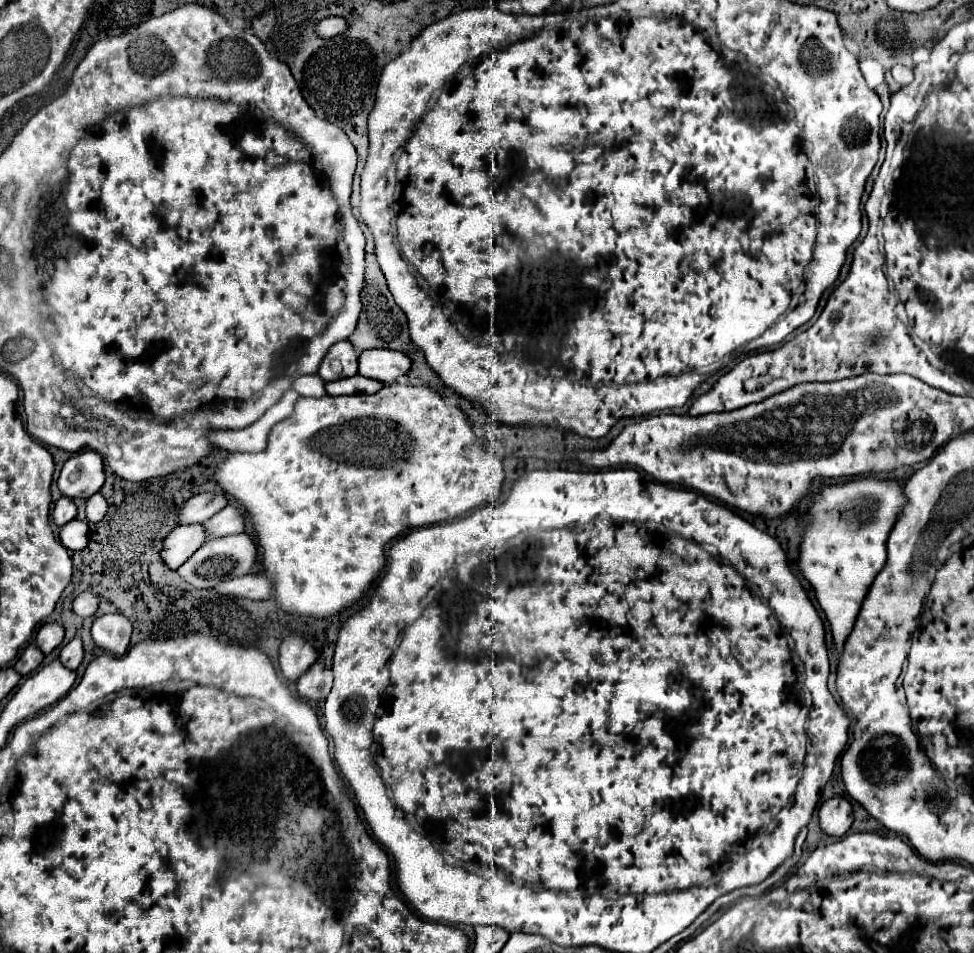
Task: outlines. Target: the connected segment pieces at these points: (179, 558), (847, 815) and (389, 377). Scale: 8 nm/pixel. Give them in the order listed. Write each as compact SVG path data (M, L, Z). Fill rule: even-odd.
M202 525L176 527L162 543L162 561L168 569L178 569L206 541Z
M832 797L820 807L820 827L824 833L842 837L852 825L852 805L844 797Z
M368 349L358 357L358 373L374 377L382 383L392 383L396 377L406 375L410 369L410 359L404 353L390 349Z

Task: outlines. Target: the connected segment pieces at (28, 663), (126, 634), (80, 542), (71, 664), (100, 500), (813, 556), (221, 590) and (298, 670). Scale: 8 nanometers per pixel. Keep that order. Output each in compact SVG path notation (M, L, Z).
M28 645L26 649L24 649L24 653L20 655L20 659L16 661L16 665L14 665L14 669L20 673L20 675L30 675L30 673L34 673L36 669L38 669L38 665L42 663L42 659L44 659L44 655L42 655L42 651L36 647L36 645Z
M122 613L102 615L94 619L92 625L94 643L116 657L122 657L126 653L130 635L132 635L132 623L126 617L122 617Z
M80 519L68 521L68 525L64 525L60 531L60 539L62 539L62 545L70 551L84 549L88 545L88 523Z
M74 637L68 645L62 647L60 651L60 661L62 665L66 665L66 669L72 669L76 671L78 665L82 663L82 657L84 657L84 649L82 649L82 641L80 637Z
M94 493L86 501L86 517L90 523L98 523L104 519L104 515L106 515L106 499L102 497L102 493Z
M862 477L844 485L824 487L822 499L810 509L812 517L800 545L800 569L812 583L820 607L832 625L838 651L842 651L868 587L886 563L886 537L904 503L900 483Z
M262 573L260 575L244 575L244 577L222 581L218 587L214 587L214 593L228 595L228 597L268 599L270 585L266 585L266 581L262 581Z
M290 635L280 645L280 671L288 681L298 681L318 659L314 647L298 635Z

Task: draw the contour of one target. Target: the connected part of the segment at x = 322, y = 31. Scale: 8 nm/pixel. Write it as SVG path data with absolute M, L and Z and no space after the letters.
M326 17L316 27L316 33L324 39L330 39L330 37L344 33L344 31L346 31L346 21L342 21L342 17Z

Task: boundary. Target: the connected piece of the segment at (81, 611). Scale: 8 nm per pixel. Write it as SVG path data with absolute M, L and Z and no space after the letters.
M80 593L74 601L72 601L72 611L78 617L92 617L98 609L98 597L92 593Z

